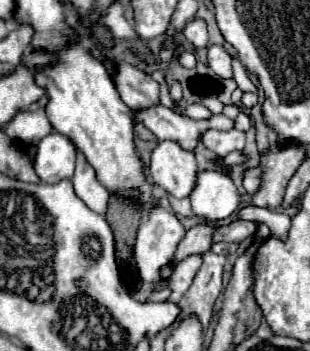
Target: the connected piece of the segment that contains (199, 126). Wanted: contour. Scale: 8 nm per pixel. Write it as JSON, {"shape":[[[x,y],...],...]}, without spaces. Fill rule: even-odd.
{"shape":[[[148,106],[148,110],[130,110],[134,120],[142,122],[158,140],[178,140],[184,148],[194,150],[198,138],[208,130],[215,128],[228,130],[234,125],[234,120],[220,114],[210,120],[190,120],[172,112],[166,106]]]}

